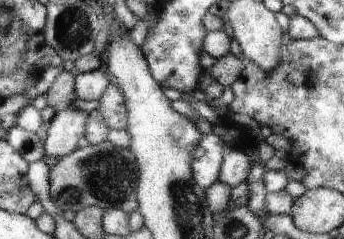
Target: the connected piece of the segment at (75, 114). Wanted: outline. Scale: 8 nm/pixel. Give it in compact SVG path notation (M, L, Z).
M68 105L63 110L56 111L49 121L43 145L45 158L49 163L82 147L88 121L89 113L77 106Z

